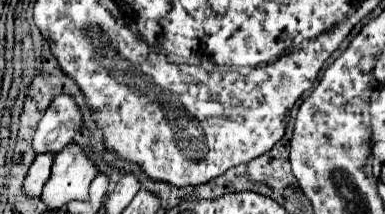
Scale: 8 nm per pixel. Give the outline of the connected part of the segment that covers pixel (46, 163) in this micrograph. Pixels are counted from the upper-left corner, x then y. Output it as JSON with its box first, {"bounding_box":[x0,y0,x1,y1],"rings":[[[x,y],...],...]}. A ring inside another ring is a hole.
{"bounding_box":[25,155,53,197],"rings":[[[37,155],[27,177],[25,177],[25,193],[35,197],[41,195],[43,183],[47,183],[49,173],[51,173],[51,163],[53,163],[53,155]]]}

